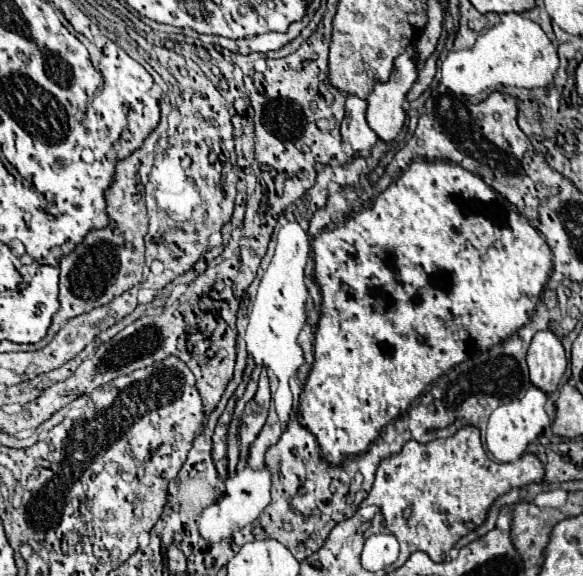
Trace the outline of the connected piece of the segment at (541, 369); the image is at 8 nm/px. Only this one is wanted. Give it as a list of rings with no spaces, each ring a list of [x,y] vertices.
[[[536,332],[528,348],[530,382],[542,392],[554,392],[566,372],[566,356],[562,342],[552,332]]]

